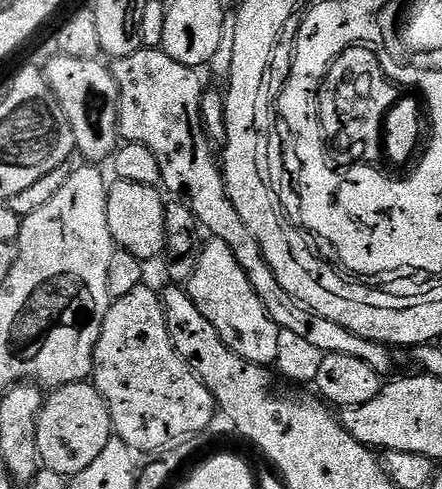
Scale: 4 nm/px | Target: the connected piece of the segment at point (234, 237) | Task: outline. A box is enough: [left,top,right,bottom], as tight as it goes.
[111,48,395,376]

